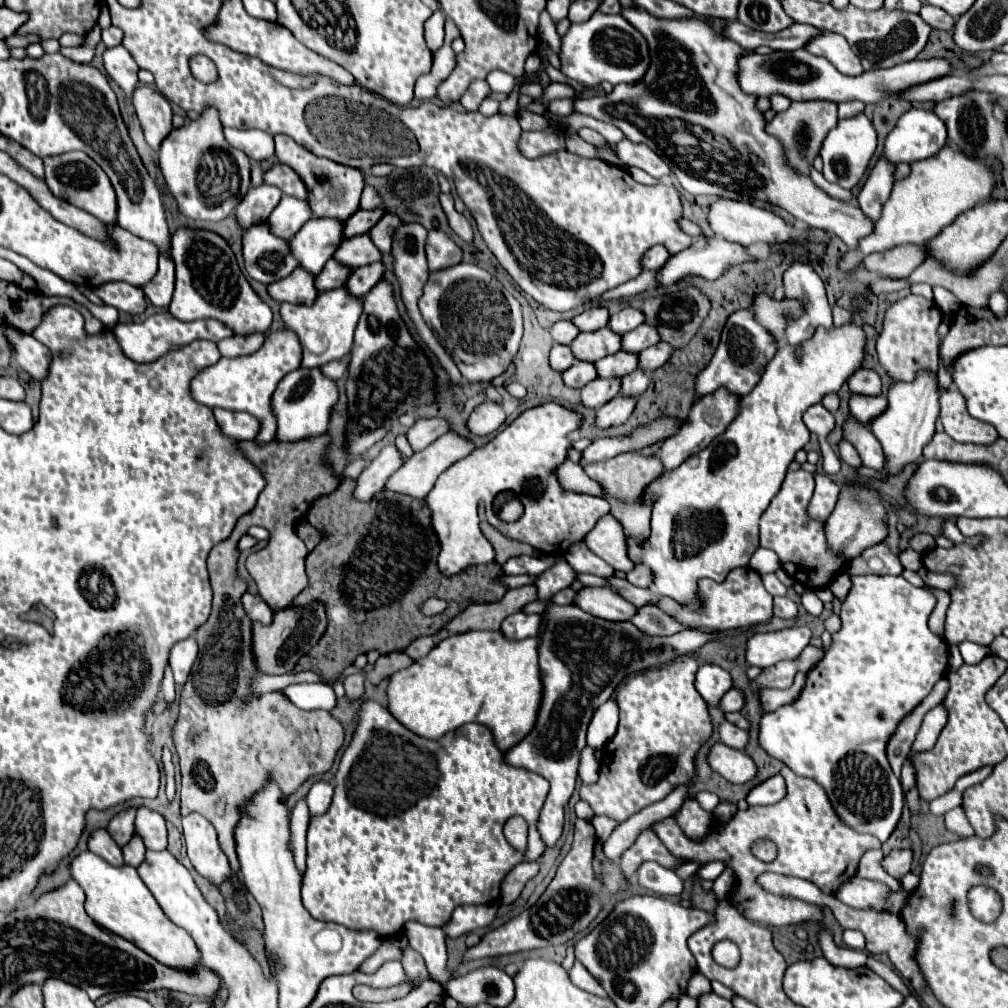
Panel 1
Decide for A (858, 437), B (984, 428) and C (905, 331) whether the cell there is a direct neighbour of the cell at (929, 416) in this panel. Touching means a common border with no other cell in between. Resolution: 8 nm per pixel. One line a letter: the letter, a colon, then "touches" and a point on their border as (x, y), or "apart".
A: touches (881, 447)
B: touches (938, 405)
C: touches (915, 376)

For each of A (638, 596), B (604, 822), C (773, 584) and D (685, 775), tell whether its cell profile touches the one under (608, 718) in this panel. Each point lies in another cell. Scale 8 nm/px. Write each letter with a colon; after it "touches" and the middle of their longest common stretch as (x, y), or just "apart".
A: apart
B: apart
C: apart
D: touches (617, 722)

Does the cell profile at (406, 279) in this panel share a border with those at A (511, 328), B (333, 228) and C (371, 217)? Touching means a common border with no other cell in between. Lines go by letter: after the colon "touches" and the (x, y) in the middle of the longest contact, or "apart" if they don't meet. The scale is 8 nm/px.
A: touches (433, 332)
B: apart
C: apart

